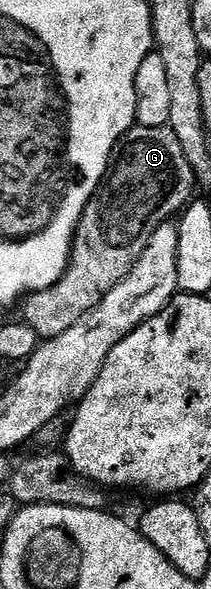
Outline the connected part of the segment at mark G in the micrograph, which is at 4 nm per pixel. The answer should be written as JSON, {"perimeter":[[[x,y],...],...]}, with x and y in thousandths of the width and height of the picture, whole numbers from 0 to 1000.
{"perimeter":[[[635,212],[630,219],[592,226],[536,256],[517,287],[479,304],[479,314],[422,334],[384,372],[365,375],[365,390],[346,396],[346,416],[308,458],[246,486],[213,492],[171,492],[161,499],[128,499],[109,508],[118,521],[104,523],[95,538],[175,565],[180,576],[256,574],[308,564],[417,526],[441,526],[450,516],[488,503],[507,503],[526,489],[545,489],[545,482],[578,479],[621,462],[687,409],[725,399],[725,392],[763,379],[806,375],[919,334],[915,316],[924,317],[915,289],[886,278],[886,265],[867,265],[867,251],[848,251],[829,224],[796,214],[697,217]]]}

